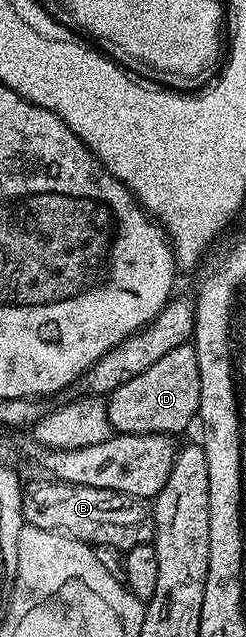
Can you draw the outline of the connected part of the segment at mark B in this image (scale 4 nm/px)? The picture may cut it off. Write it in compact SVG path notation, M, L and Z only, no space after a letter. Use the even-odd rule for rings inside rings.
M42 479L46 480L27 483L22 490L22 519L29 527L60 532L91 546L116 546L119 550L153 541L152 508L143 497L100 490L100 486L76 486L63 480Z

